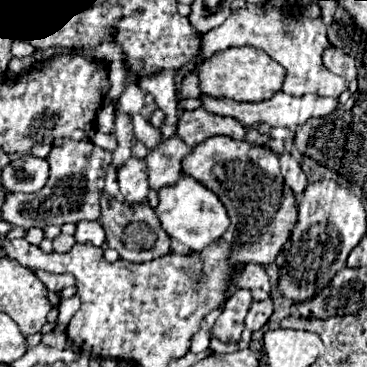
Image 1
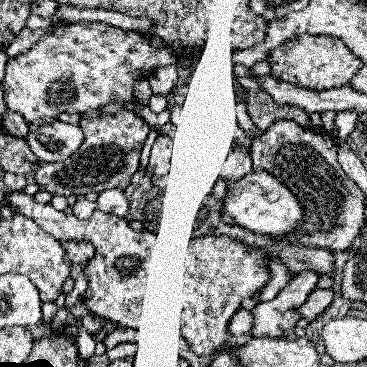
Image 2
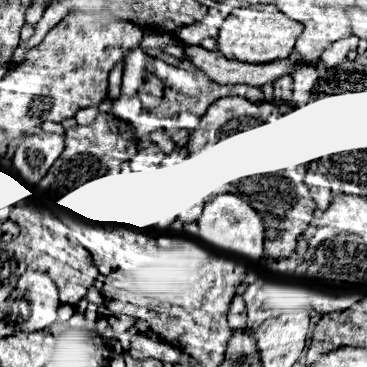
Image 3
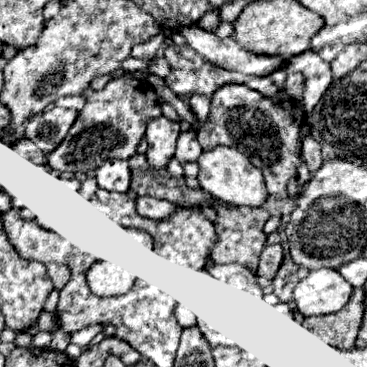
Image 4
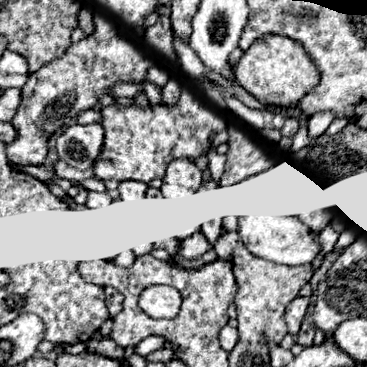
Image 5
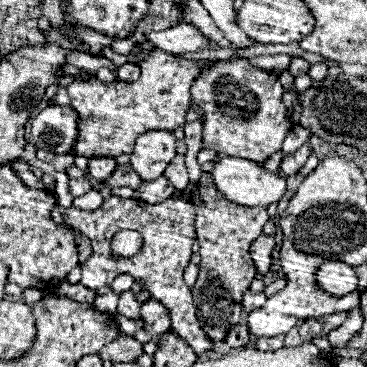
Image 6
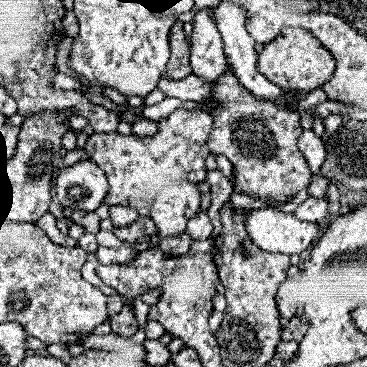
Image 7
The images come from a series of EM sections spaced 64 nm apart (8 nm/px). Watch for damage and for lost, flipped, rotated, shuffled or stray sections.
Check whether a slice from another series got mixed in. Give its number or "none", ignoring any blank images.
none

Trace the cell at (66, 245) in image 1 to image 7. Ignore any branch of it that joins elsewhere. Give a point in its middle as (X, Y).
(124, 254)

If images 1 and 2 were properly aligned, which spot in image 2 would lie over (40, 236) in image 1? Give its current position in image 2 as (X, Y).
(63, 200)

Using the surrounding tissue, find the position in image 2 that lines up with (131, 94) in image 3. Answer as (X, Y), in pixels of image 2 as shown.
(155, 99)

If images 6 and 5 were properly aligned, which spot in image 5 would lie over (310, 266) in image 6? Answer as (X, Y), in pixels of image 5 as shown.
(341, 323)

